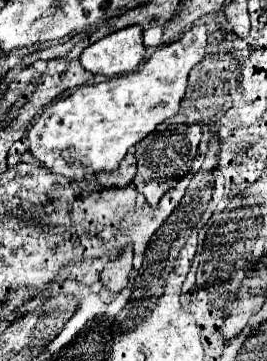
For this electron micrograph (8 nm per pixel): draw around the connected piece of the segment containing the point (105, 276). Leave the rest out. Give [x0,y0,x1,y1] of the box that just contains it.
[100,245,132,293]

